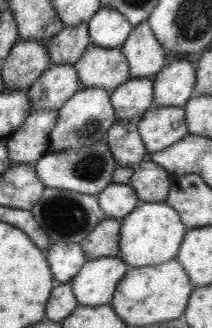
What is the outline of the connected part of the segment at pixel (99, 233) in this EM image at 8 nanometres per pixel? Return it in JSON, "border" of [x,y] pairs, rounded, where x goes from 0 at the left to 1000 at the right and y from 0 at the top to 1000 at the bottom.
{"border":[[[491,665],[373,738],[396,793],[547,784],[561,774],[561,671]]]}

